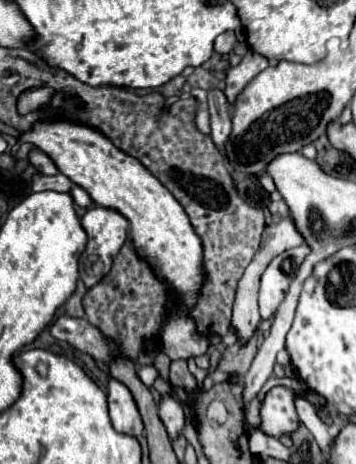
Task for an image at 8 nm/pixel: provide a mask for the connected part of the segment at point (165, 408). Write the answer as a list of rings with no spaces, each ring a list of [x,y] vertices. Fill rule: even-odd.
[[[163,394],[161,396],[161,402],[159,402],[159,418],[165,424],[165,428],[169,432],[169,438],[175,440],[181,434],[183,426],[185,426],[185,414],[183,414],[181,404],[171,394]]]

